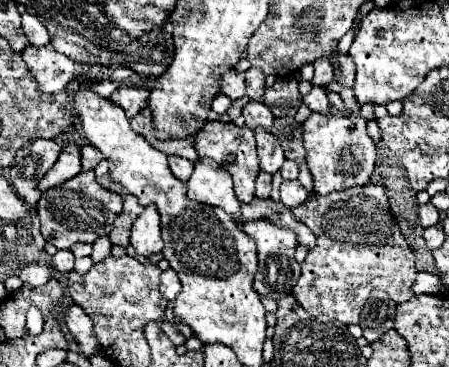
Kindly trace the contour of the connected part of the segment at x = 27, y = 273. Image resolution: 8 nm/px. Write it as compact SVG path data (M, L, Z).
M45 259L28 264L20 270L19 277L24 284L36 288L45 285L51 279L51 267Z

